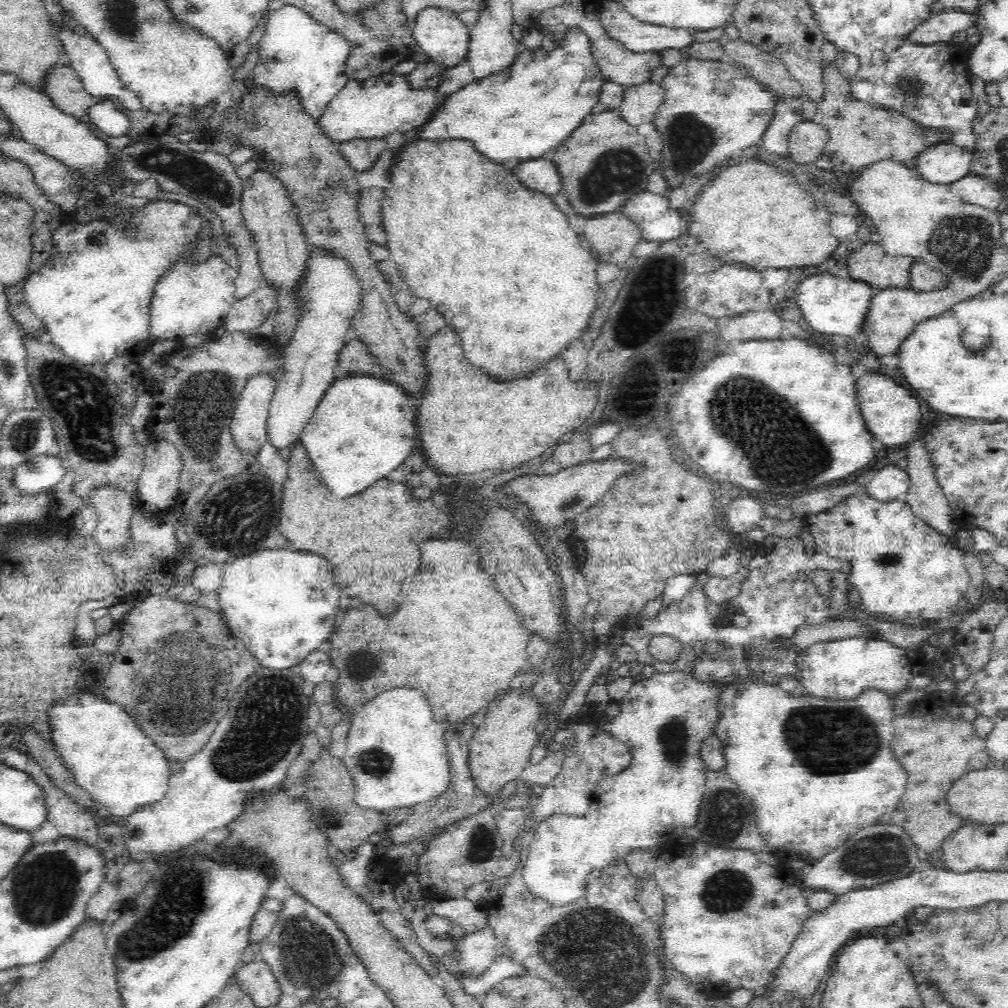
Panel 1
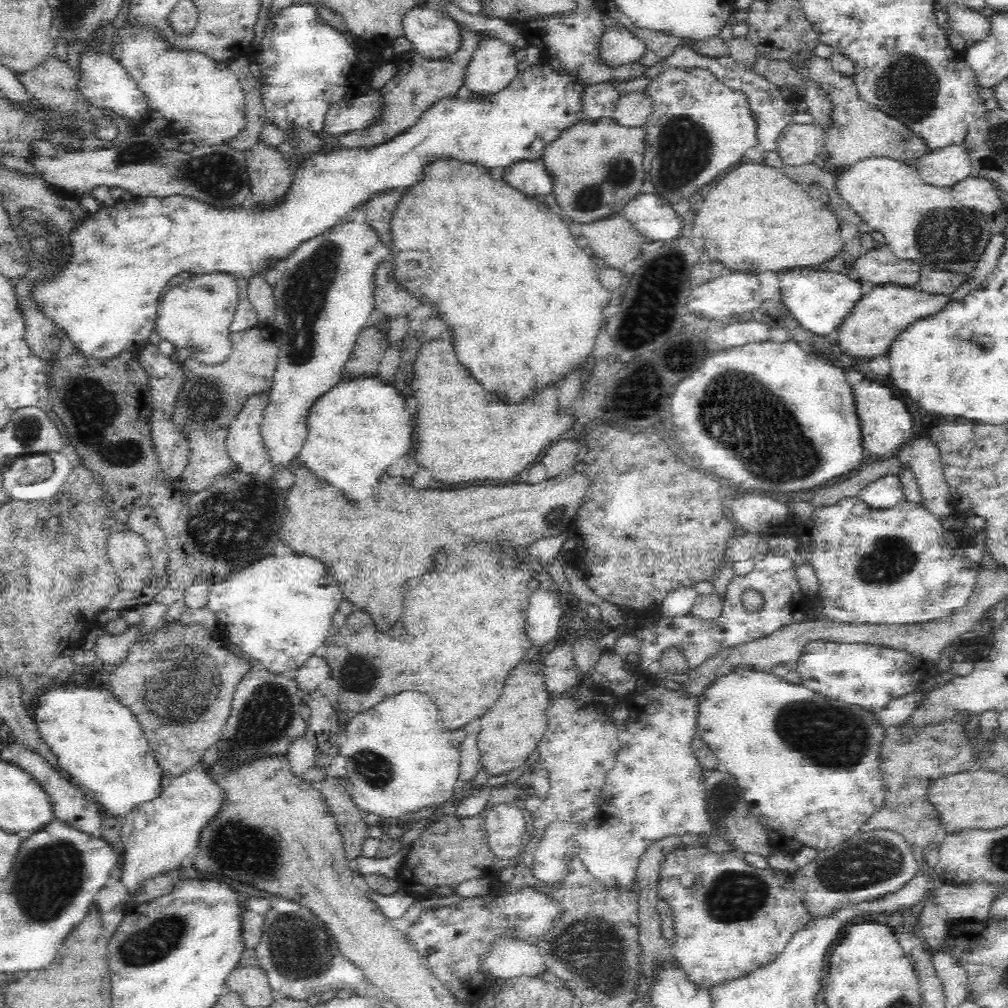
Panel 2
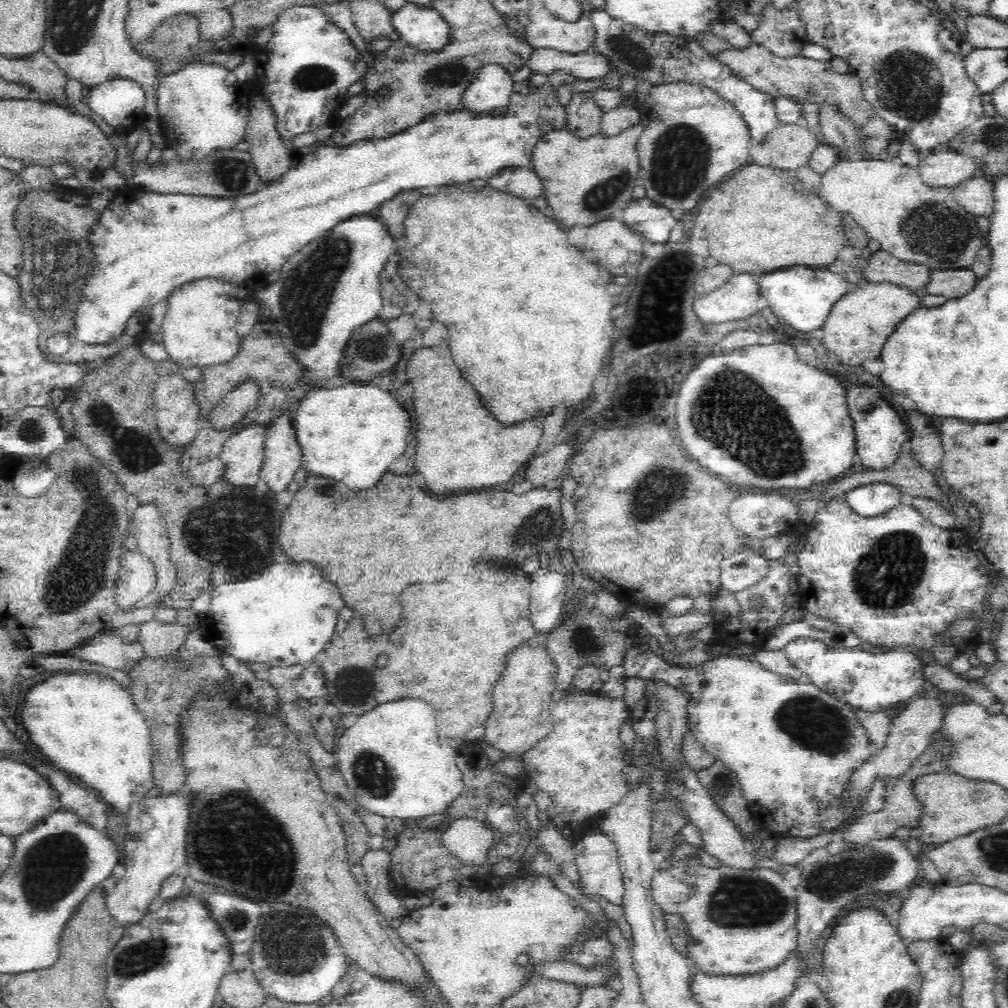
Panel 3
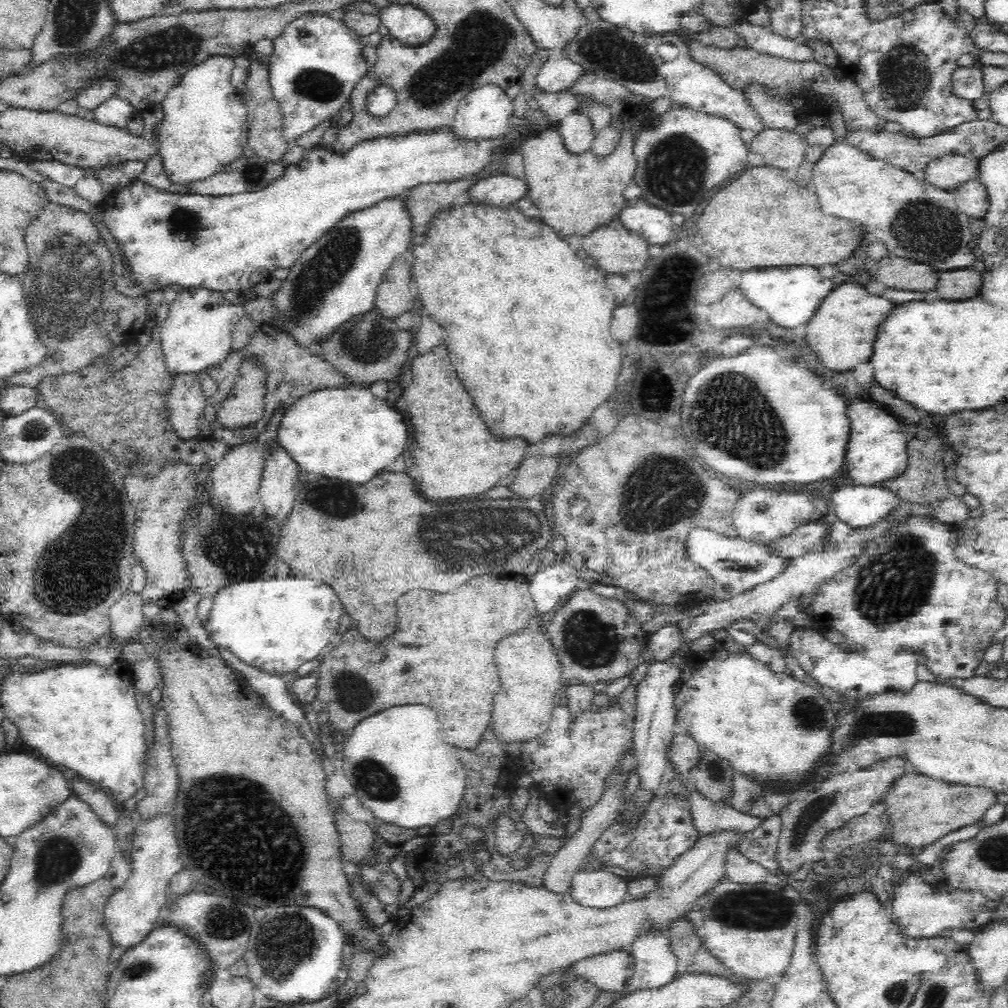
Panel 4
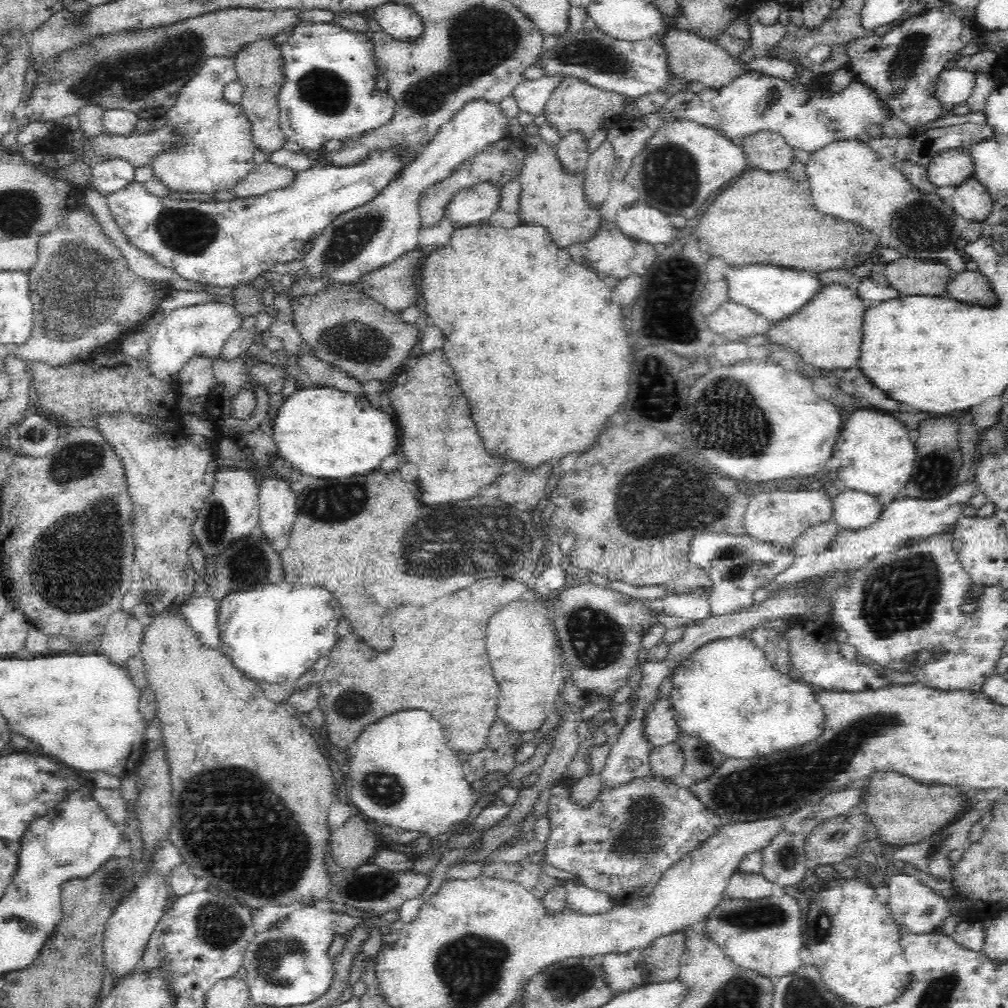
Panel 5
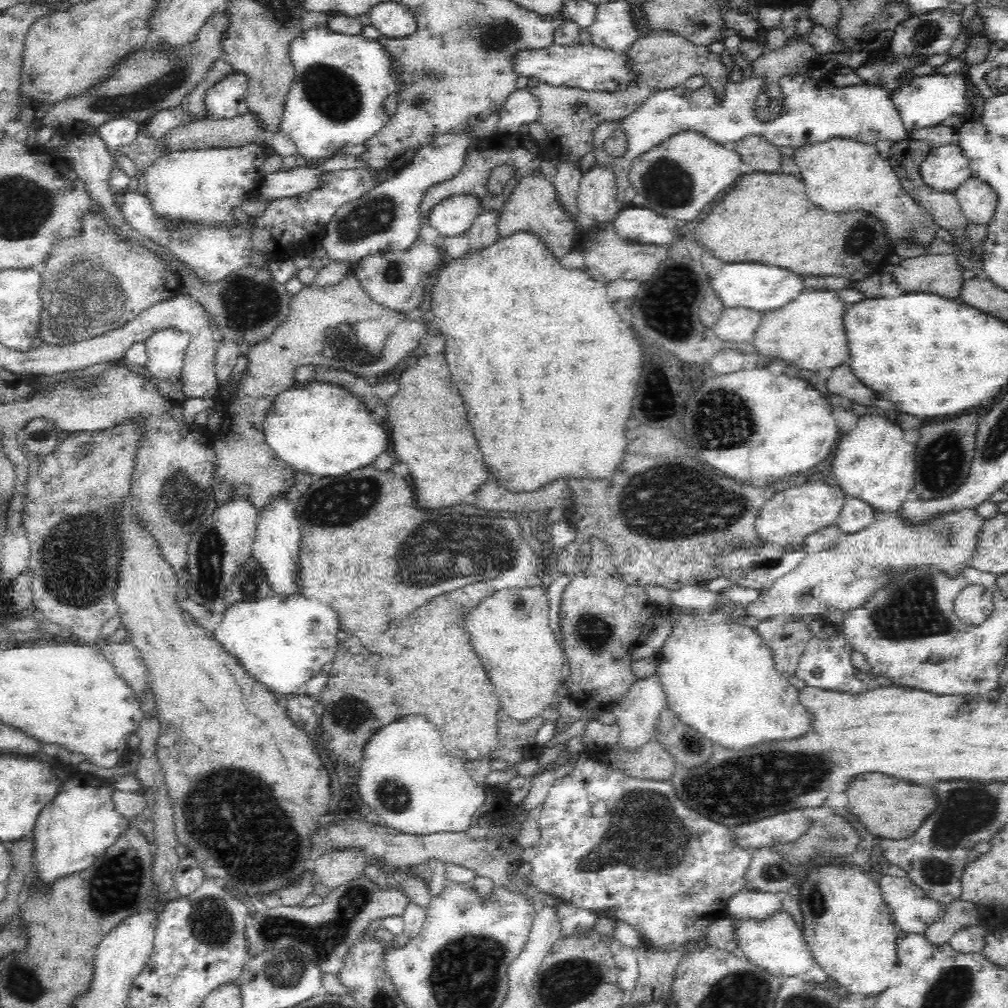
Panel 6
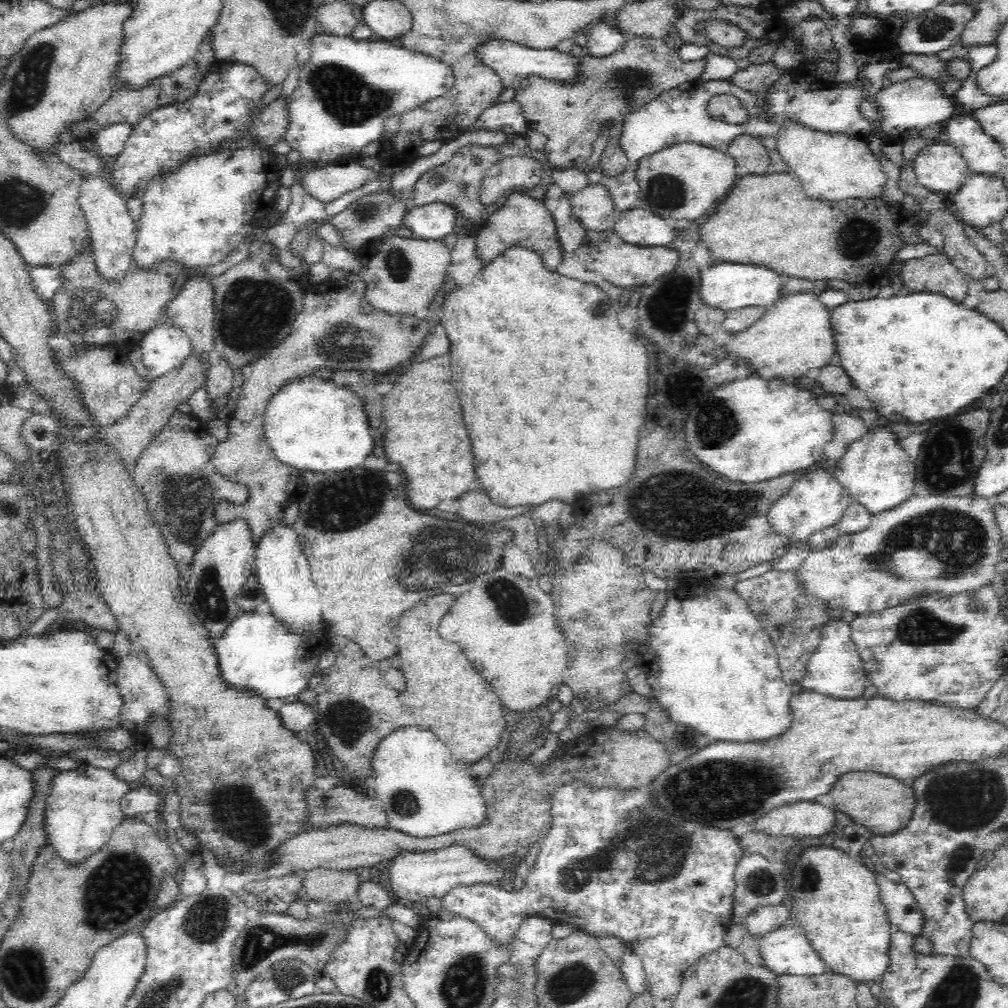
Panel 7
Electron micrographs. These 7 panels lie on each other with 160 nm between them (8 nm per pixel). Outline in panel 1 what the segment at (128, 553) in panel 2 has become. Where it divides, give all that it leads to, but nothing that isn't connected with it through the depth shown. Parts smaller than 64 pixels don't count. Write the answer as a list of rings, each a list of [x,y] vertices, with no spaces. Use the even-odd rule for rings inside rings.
[[[106,483],[88,491],[88,494],[82,499],[82,504],[92,506],[92,510],[96,512],[96,527],[92,538],[99,548],[106,552],[114,552],[114,550],[123,548],[129,533],[130,519],[139,508],[136,495],[128,494],[128,491],[123,491],[112,483]]]

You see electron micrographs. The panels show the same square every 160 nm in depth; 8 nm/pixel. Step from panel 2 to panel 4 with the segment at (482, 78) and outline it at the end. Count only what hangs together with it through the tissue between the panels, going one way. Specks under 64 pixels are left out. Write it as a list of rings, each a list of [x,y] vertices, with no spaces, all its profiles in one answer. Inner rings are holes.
[[[484,83],[469,90],[457,106],[452,131],[468,139],[503,137],[512,116],[513,100],[504,87]]]

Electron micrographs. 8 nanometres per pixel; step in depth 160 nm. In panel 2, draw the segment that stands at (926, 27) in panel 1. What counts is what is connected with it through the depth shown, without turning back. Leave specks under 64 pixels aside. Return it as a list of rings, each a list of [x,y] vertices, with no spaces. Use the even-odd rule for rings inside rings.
[[[953,2],[945,6],[947,30],[953,30],[964,40],[982,40],[989,31],[990,25],[986,13],[978,13]]]

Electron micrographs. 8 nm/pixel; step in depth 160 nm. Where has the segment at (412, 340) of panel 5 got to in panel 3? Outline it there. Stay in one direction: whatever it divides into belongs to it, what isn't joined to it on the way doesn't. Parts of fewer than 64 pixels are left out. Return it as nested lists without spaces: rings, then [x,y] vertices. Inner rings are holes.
[[[376,318],[352,332],[348,346],[344,348],[344,358],[340,360],[341,373],[346,382],[372,381],[373,378],[390,373],[392,367],[399,362],[400,356],[401,350],[393,343],[386,323]]]

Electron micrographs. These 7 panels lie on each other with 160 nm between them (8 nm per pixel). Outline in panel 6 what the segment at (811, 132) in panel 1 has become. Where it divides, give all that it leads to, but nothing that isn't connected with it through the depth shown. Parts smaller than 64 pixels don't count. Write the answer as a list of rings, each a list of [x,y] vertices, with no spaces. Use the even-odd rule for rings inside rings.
[[[755,134],[742,138],[734,148],[740,154],[745,169],[751,172],[777,173],[782,164],[778,146],[771,144],[764,135]]]

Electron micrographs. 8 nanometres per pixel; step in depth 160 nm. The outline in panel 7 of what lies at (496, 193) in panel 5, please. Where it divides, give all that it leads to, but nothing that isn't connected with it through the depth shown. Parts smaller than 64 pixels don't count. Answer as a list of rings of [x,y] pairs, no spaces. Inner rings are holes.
[[[432,202],[429,206],[414,208],[409,210],[407,220],[404,221],[404,226],[412,233],[416,234],[416,238],[424,240],[438,240],[444,236],[448,236],[450,232],[456,231],[455,224],[461,218],[461,211],[456,206],[449,206],[443,202]]]

